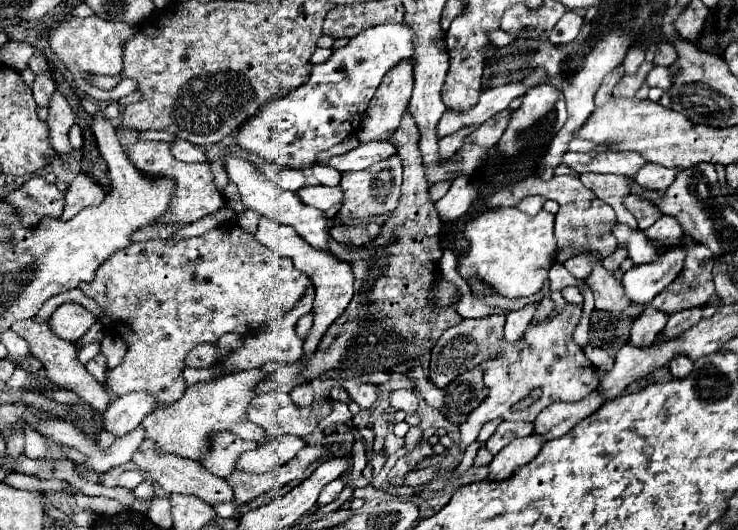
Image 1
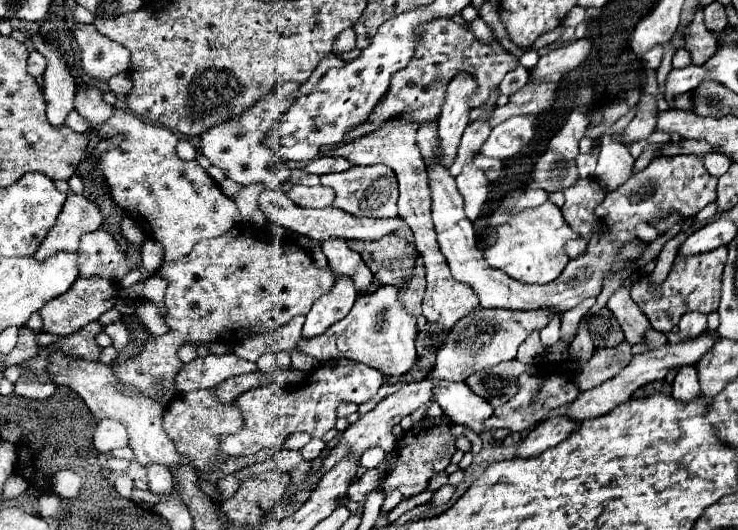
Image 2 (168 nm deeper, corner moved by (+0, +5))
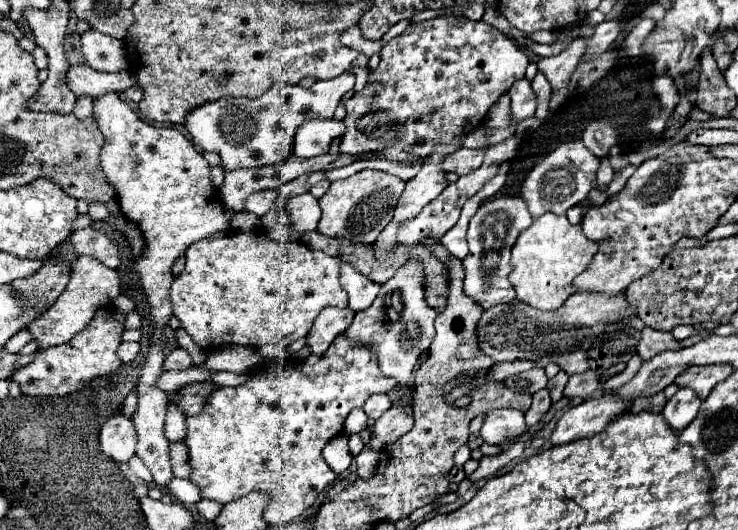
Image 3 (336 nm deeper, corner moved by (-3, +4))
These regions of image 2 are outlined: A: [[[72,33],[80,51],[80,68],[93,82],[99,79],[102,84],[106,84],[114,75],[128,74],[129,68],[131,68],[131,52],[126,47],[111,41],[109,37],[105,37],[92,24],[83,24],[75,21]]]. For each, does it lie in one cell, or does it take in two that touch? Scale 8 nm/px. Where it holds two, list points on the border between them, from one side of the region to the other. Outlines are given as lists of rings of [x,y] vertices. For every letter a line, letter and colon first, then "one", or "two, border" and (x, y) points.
A: one

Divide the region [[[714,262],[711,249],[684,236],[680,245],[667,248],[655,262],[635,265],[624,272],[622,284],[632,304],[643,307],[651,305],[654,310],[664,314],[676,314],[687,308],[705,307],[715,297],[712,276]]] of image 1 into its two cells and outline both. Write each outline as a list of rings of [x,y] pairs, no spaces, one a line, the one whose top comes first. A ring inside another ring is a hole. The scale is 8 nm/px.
[[[686,236],[683,237],[681,245],[684,247],[686,255],[681,274],[675,278],[674,282],[661,290],[660,294],[657,294],[650,303],[654,310],[659,310],[659,312],[664,312],[667,315],[676,314],[676,312],[687,308],[705,307],[716,295],[712,276],[715,262],[713,251]]]
[[[674,245],[667,248],[655,262],[635,265],[624,272],[622,284],[631,303],[643,307],[650,305],[653,298],[681,274],[685,258],[684,247]]]

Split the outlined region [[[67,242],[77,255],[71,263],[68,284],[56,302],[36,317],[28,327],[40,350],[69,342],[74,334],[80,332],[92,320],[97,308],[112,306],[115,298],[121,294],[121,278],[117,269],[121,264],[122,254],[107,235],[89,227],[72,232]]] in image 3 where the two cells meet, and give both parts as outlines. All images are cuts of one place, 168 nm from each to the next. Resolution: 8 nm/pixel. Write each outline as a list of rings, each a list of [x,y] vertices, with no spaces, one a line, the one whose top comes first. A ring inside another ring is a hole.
[[[92,227],[76,230],[67,239],[76,255],[97,258],[104,266],[118,269],[121,264],[119,247],[107,235],[93,230]]]
[[[77,255],[71,263],[71,273],[68,284],[59,298],[46,310],[36,317],[29,332],[36,338],[36,343],[40,350],[51,348],[59,344],[65,344],[72,339],[88,322],[92,320],[97,308],[112,306],[115,298],[121,294],[121,278],[117,269],[104,266],[97,258],[86,255]]]

